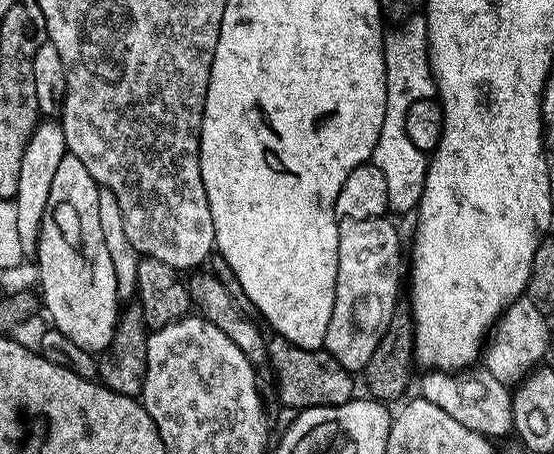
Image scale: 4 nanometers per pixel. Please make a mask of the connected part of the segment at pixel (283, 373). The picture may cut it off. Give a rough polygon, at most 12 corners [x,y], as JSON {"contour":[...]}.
{"contour":[[272,343],[287,408],[337,408],[356,395],[352,373],[325,350]]}

